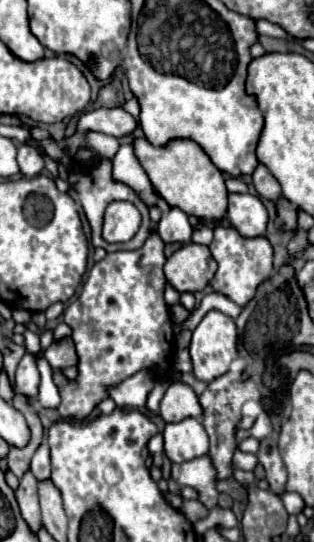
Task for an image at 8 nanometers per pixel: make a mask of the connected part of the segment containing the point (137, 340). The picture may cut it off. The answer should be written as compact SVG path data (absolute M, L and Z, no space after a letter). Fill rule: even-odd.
M156 230L150 232L148 240L144 242L142 248L130 250L130 252L110 252L106 254L104 260L96 262L94 268L88 274L88 280L82 286L80 296L76 302L72 302L66 312L64 312L64 322L72 326L74 334L72 340L76 344L78 352L78 376L74 380L66 380L64 376L54 376L54 382L60 388L62 404L60 404L60 414L62 418L70 420L84 420L90 416L90 412L96 408L96 404L106 396L106 388L122 382L124 378L136 374L138 370L150 370L152 374L164 376L170 352L172 352L172 342L166 336L170 328L170 312L168 306L162 298L164 294L164 272L162 266L166 262L164 258L164 242L158 236Z

